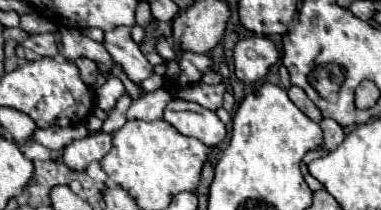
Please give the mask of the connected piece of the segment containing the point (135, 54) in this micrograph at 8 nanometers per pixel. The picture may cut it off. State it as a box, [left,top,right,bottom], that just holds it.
[105,26,153,82]

